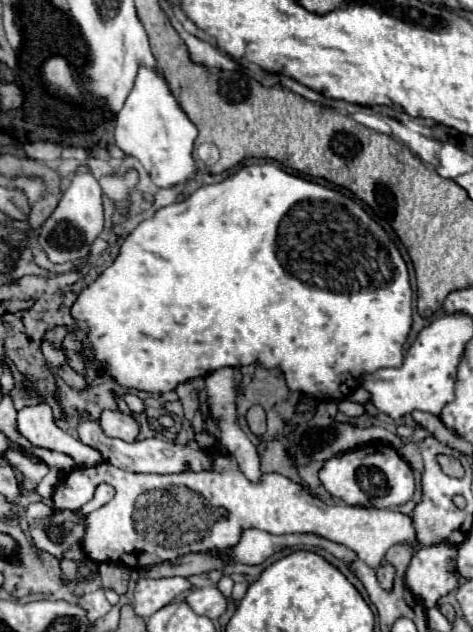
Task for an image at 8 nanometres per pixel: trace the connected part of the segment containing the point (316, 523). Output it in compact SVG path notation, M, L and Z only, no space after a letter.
M213 453L213 471L183 471L171 475L129 473L109 465L107 461L95 467L75 467L57 485L53 503L57 509L77 511L81 501L93 499L95 487L101 483L111 485L115 489L115 497L85 521L87 535L83 551L95 563L119 563L139 569L151 563L177 559L185 553L231 549L245 527L255 527L273 535L315 533L333 543L341 543L353 549L367 565L375 563L373 571L385 591L391 591L393 587L395 567L385 563L383 555L395 543L408 542L414 552L404 577L405 585L423 599L427 609L435 607L439 597L445 597L457 587L457 573L451 567L457 547L449 543L431 547L417 545L409 515L389 509L327 505L307 493L301 485L277 473L263 473L259 483L251 483L239 471L231 455Z

